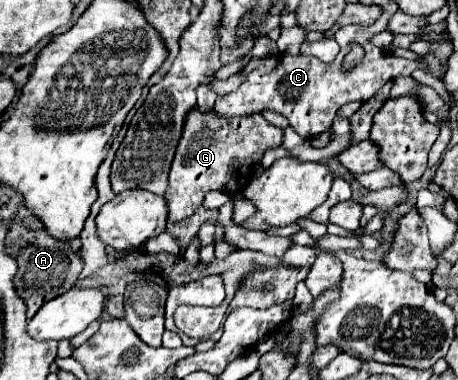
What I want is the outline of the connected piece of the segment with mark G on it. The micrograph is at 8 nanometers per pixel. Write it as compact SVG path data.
M190 111L184 123L182 139L176 149L176 157L170 169L170 183L164 199L168 203L168 221L178 223L190 217L204 201L208 191L226 191L234 173L234 191L238 193L252 179L254 163L260 163L268 149L284 143L284 131L270 125L262 115L248 115L240 119L216 117L210 113Z

